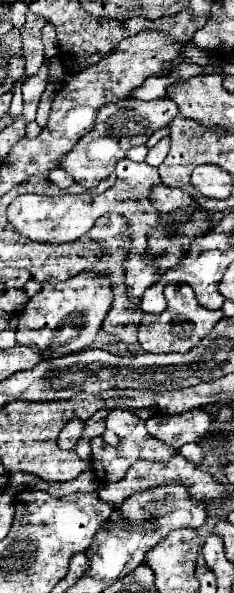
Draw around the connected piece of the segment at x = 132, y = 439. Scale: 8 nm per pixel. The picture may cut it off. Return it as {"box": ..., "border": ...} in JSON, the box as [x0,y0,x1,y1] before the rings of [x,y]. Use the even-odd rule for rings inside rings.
{"box":[92,409,176,481],"border":[[[112,409],[108,419],[106,419],[106,427],[110,427],[116,435],[118,435],[118,445],[112,447],[108,443],[102,441],[102,437],[94,437],[92,439],[92,467],[94,467],[94,475],[98,481],[118,481],[122,479],[124,471],[128,471],[128,467],[136,461],[136,459],[146,459],[146,461],[166,461],[170,459],[176,451],[172,447],[166,447],[166,443],[154,439],[146,427],[144,421],[140,421],[134,413],[130,413],[128,409]]]}

